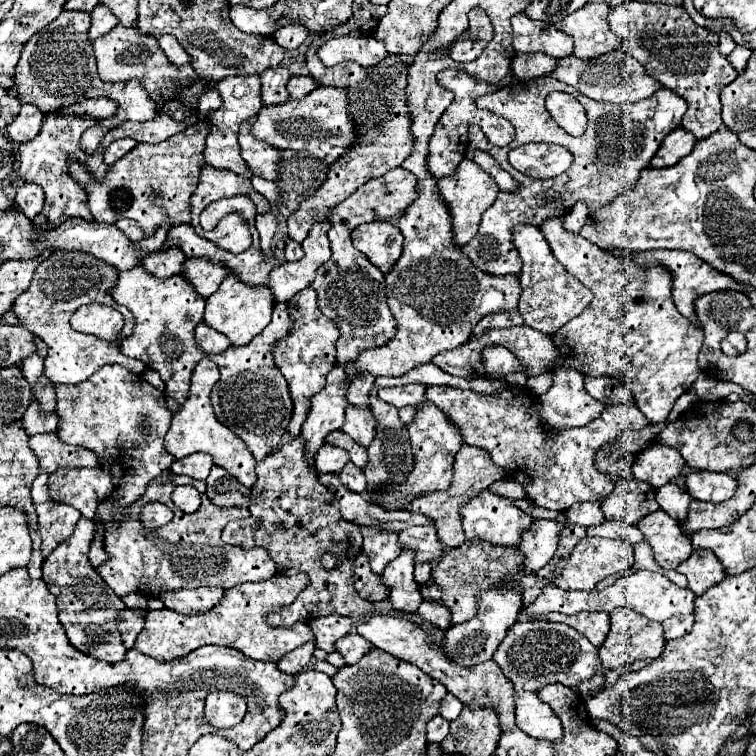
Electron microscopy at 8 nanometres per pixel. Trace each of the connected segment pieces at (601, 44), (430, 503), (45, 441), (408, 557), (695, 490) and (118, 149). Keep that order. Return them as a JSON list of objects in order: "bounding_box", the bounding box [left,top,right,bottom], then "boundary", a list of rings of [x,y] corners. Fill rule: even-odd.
[{"bounding_box":[556,2,622,58],"boundary":[[[588,2],[556,24],[558,30],[574,38],[574,56],[596,58],[622,46],[620,38],[608,28],[608,14],[608,4]]]},{"bounding_box":[410,444,504,548],"boundary":[[[464,444],[454,460],[454,478],[448,490],[444,492],[428,492],[428,496],[420,496],[410,504],[412,512],[422,512],[428,518],[432,518],[436,522],[438,528],[438,538],[444,546],[448,548],[458,548],[460,544],[464,544],[464,532],[462,532],[462,516],[460,516],[460,508],[472,500],[472,496],[478,496],[482,490],[486,490],[492,482],[504,478],[504,470],[500,466],[496,466],[488,452],[484,452],[482,448],[476,446],[468,446]]]},{"bounding_box":[30,434,100,474],"boundary":[[[36,434],[30,438],[30,448],[40,460],[40,470],[52,474],[56,468],[98,468],[100,456],[88,448],[64,444],[58,434]]]},{"bounding_box":[382,548,422,612],"boundary":[[[404,548],[382,572],[382,582],[390,586],[390,600],[398,612],[414,612],[422,602],[420,586],[414,580],[414,556],[410,548]]]},{"bounding_box":[686,472,738,502],"boundary":[[[692,472],[686,476],[686,490],[704,502],[724,502],[734,496],[738,480],[726,472]]]},{"bounding_box":[104,138,138,164],"boundary":[[[120,138],[120,140],[114,140],[106,150],[104,150],[104,162],[106,164],[112,164],[116,162],[118,158],[122,158],[126,152],[130,152],[138,142],[132,140],[132,138]]]}]

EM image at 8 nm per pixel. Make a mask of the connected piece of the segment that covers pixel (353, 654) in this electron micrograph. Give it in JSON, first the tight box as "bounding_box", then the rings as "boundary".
{"bounding_box":[336,632,374,666],"boundary":[[[352,632],[352,634],[348,634],[348,636],[344,636],[344,638],[340,638],[340,640],[336,642],[336,650],[344,656],[346,664],[352,666],[352,664],[356,664],[364,654],[368,654],[370,650],[374,650],[374,644],[370,644],[368,640],[364,640],[364,636]]]}

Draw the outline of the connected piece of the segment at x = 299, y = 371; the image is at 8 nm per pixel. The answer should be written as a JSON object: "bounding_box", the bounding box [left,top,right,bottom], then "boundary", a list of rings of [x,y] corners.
{"bounding_box":[272,286,340,436],"boundary":[[[312,286],[300,290],[292,300],[288,300],[288,314],[292,318],[292,328],[282,340],[276,340],[276,344],[272,344],[272,356],[276,368],[286,378],[290,386],[290,396],[294,400],[294,414],[288,424],[288,432],[292,436],[298,436],[310,408],[310,398],[322,390],[326,374],[328,370],[332,370],[332,364],[336,362],[336,340],[340,332],[336,324],[324,318],[318,310],[316,292]]]}

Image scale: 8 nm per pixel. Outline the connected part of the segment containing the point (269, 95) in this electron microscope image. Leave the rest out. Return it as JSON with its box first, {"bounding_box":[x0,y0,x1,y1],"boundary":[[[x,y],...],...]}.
{"bounding_box":[260,68,290,104],"boundary":[[[268,68],[260,74],[262,82],[262,104],[280,104],[288,100],[286,82],[290,78],[290,72],[286,68]]]}

